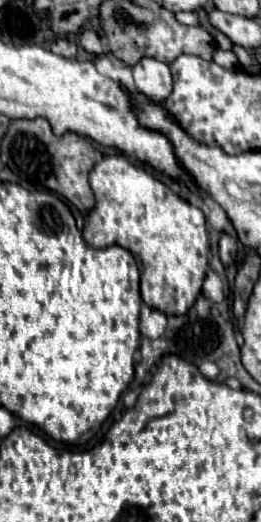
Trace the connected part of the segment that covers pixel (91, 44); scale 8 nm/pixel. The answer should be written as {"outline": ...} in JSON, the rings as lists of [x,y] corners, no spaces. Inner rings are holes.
{"outline":[[[84,30],[84,32],[82,32],[80,44],[82,44],[82,48],[84,48],[86,52],[90,52],[90,54],[94,54],[94,56],[100,56],[100,54],[104,52],[102,42],[100,42],[100,36],[98,36],[96,32],[92,32],[92,30]]]}

